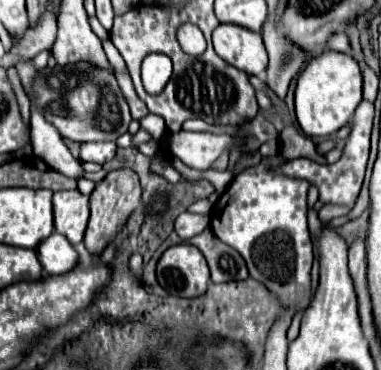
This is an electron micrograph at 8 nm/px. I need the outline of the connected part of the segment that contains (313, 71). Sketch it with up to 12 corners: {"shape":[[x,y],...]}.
{"shape":[[308,61],[296,85],[304,135],[328,137],[362,101],[358,63]]}

